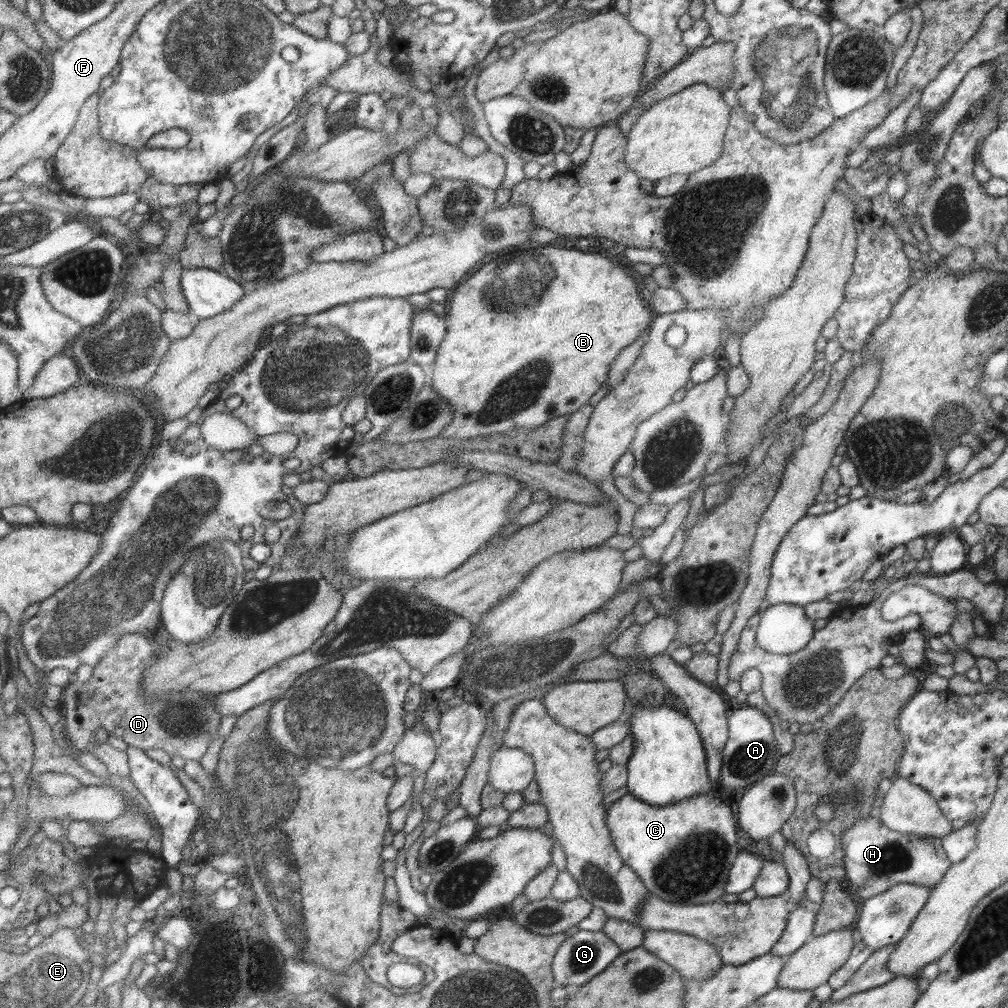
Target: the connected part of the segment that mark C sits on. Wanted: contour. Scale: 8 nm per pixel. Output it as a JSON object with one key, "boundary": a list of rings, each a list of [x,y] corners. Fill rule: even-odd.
{"boundary":[[[627,792],[609,804],[604,821],[619,858],[639,877],[650,895],[675,904],[721,901],[729,870],[741,848],[737,846],[735,818],[731,808],[719,798],[713,798],[713,792],[693,795],[665,806],[644,803]]]}

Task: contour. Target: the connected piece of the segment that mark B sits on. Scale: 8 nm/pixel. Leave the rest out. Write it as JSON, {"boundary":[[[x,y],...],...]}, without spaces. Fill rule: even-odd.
{"boundary":[[[551,243],[549,246],[531,248],[531,250],[513,250],[503,258],[495,258],[495,255],[489,257],[456,286],[451,298],[445,303],[446,336],[442,340],[435,362],[432,364],[431,388],[451,408],[451,423],[437,437],[467,440],[485,435],[505,434],[505,432],[514,431],[515,428],[537,428],[546,423],[547,420],[575,413],[577,409],[582,408],[588,402],[589,398],[597,392],[601,383],[606,380],[606,372],[615,355],[639,337],[640,332],[650,324],[655,315],[653,309],[650,309],[647,300],[639,292],[642,284],[637,282],[637,274],[631,272],[621,262],[611,259],[611,256],[612,252],[605,253],[599,249],[591,248],[586,252],[582,252],[574,246],[556,248]],[[511,270],[519,270],[517,280],[515,280],[515,276],[513,278],[507,276],[507,272],[511,274]],[[503,294],[507,296],[507,302],[499,300]]]}

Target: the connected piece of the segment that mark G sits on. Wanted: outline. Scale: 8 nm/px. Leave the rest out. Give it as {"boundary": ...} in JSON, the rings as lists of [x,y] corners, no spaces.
{"boundary":[[[577,930],[575,934],[567,936],[555,951],[551,963],[553,986],[578,987],[586,983],[591,977],[598,975],[608,964],[611,964],[621,950],[602,932]]]}

